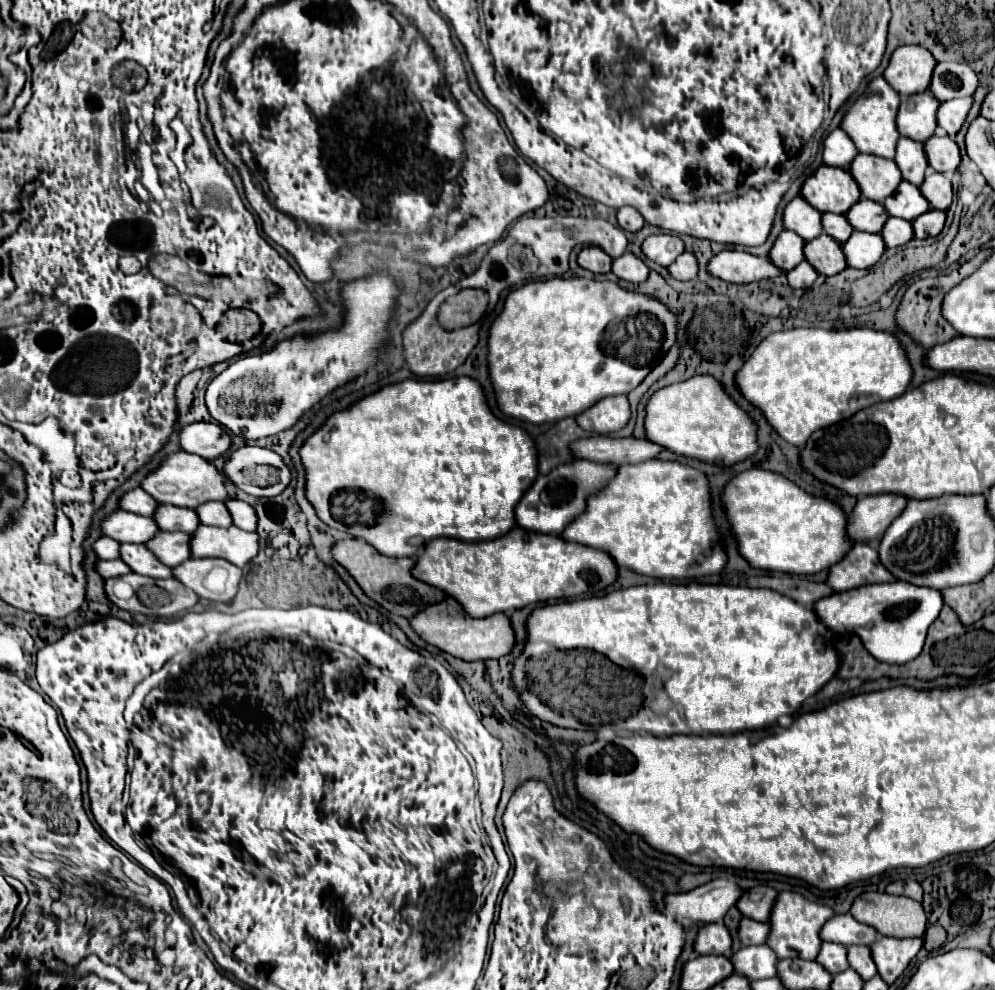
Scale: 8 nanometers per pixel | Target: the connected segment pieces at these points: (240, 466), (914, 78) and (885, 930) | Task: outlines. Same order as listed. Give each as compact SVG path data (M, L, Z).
M264 447L232 451L226 463L226 475L238 489L256 497L260 497L258 491L264 491L264 497L276 497L290 483L290 467L278 453Z
M902 45L898 47L892 57L890 57L890 63L884 71L884 79L890 81L890 85L900 93L900 95L914 95L914 93L922 93L928 89L930 85L930 79L932 79L932 73L934 73L934 67L936 67L936 61L934 61L934 55L920 47L920 45Z
M862 893L850 913L860 923L876 927L880 935L898 939L922 937L928 923L922 903L888 893Z

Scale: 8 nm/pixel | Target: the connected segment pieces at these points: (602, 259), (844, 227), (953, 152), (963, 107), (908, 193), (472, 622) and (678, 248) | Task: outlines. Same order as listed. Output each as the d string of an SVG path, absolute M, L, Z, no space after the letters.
M584 247L578 253L578 265L592 271L592 273L608 273L612 259L600 247Z
M824 213L822 215L822 225L824 225L824 233L836 237L836 241L840 241L840 243L846 243L848 237L852 235L852 225L848 223L848 219L844 215Z
M932 135L924 143L924 151L932 169L940 173L954 173L960 165L960 149L948 135Z
M972 97L952 99L952 101L942 103L938 109L938 127L944 129L950 137L954 137L960 131L960 127L964 125L972 103L974 103Z
M902 181L898 185L898 189L886 199L884 207L892 217L900 217L906 221L914 221L930 209L928 199L924 199L920 189L916 185L910 185L908 181Z
M452 597L436 603L436 605L428 605L428 609L422 609L416 617L410 619L410 625L422 639L426 639L428 643L436 645L438 649L442 649L454 657L460 657L464 661L498 659L498 657L508 655L512 651L512 647L516 645L516 635L514 635L512 623L504 613L494 613L484 619L474 619Z
M656 233L656 235L650 235L644 239L642 251L648 259L656 261L658 265L668 267L684 251L684 243L678 235Z

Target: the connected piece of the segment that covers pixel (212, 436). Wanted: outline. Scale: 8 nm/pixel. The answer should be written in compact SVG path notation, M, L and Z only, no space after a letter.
M192 423L180 431L180 445L188 453L214 461L230 449L232 441L218 423Z

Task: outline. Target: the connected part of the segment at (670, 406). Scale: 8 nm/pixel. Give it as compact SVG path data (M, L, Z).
M694 375L656 391L646 407L646 435L658 445L716 465L734 465L758 451L758 427L712 375Z

